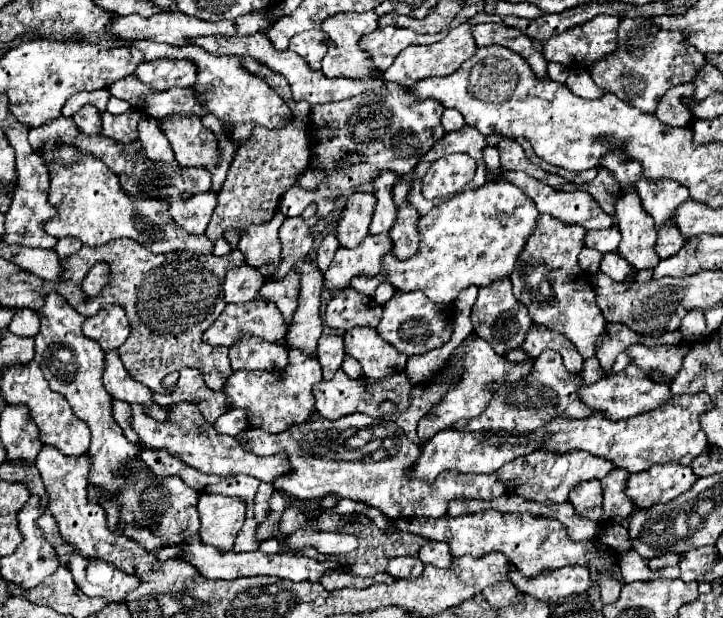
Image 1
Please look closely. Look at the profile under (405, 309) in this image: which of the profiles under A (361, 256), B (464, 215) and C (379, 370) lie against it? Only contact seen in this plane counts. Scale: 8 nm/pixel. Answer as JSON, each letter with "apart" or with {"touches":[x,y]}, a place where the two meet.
{"A":"apart","B":{"touches":[425,295]},"C":{"touches":[390,343]}}

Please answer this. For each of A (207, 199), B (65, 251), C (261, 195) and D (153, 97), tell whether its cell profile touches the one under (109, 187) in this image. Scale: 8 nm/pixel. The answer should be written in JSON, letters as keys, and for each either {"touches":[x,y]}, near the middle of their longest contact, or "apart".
{"A":{"touches":[179,224]},"B":{"touches":[72,237]},"C":{"touches":[209,236]},"D":"apart"}

